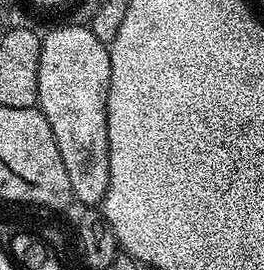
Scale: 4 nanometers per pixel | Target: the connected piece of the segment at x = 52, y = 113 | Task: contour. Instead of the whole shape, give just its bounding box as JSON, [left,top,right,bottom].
[38,25,112,209]

